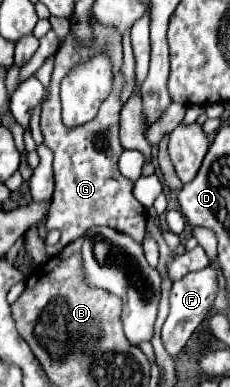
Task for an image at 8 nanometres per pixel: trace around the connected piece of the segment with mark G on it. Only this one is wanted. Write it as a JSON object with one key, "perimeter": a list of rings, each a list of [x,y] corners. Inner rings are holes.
{"perimeter":[[[94,16],[90,18],[90,26],[94,32],[94,46],[78,46],[72,32],[66,36],[64,44],[58,48],[54,54],[54,70],[52,70],[52,82],[50,82],[50,94],[48,102],[42,104],[42,136],[44,144],[54,152],[54,180],[56,180],[56,190],[52,196],[52,206],[46,222],[46,230],[60,230],[62,232],[62,246],[70,244],[72,240],[84,236],[86,228],[90,226],[110,226],[118,232],[124,232],[132,236],[138,244],[142,244],[144,234],[146,234],[146,212],[144,206],[134,198],[132,186],[134,182],[124,178],[118,170],[118,158],[122,154],[122,144],[118,136],[118,116],[122,110],[122,84],[124,76],[120,72],[122,68],[122,36],[116,32],[116,28],[100,24]],[[102,44],[108,46],[112,66],[114,66],[114,90],[108,96],[108,100],[102,102],[98,114],[94,120],[68,128],[62,122],[60,116],[60,82],[68,74],[70,66],[76,64],[78,60],[86,60],[100,48]]]}

